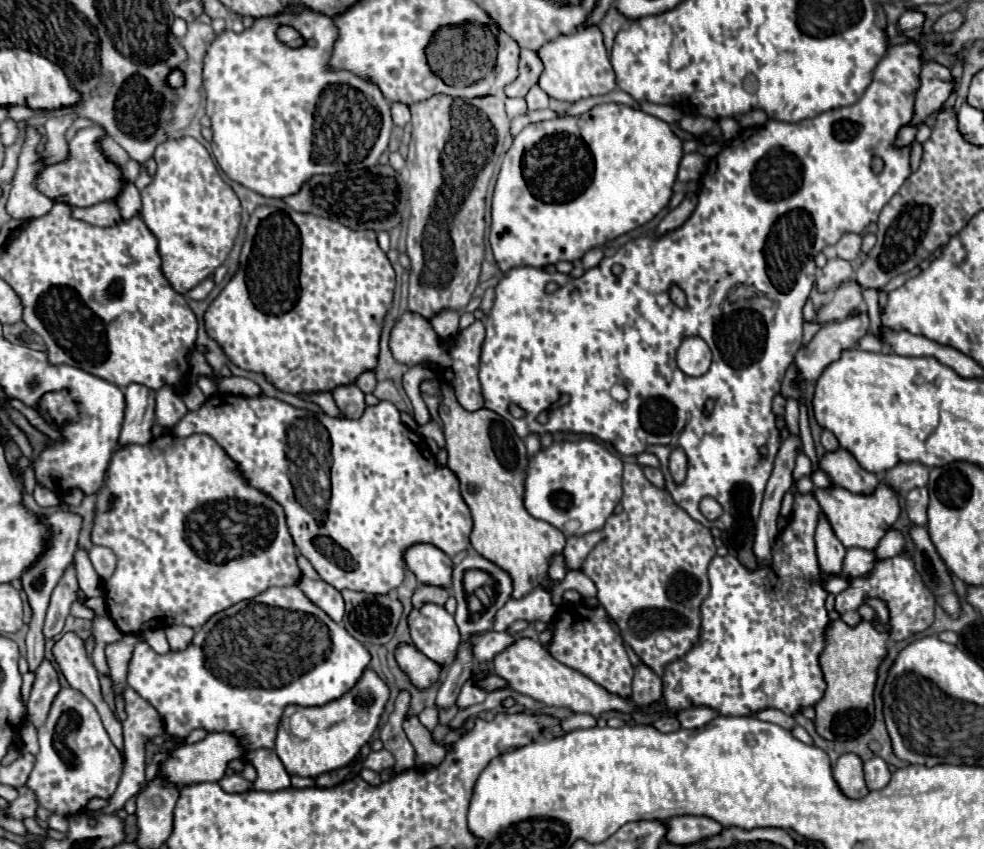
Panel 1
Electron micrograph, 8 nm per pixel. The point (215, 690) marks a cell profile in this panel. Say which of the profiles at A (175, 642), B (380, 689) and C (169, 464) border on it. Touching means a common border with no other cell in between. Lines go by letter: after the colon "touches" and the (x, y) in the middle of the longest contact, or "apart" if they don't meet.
A: touches (187, 645)
B: touches (314, 705)
C: touches (242, 600)

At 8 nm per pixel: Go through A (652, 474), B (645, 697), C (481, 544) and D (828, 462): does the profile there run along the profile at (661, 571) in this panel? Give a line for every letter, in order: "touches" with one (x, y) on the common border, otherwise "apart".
A: touches (648, 479)
B: touches (650, 668)
C: touches (590, 579)
D: apart

